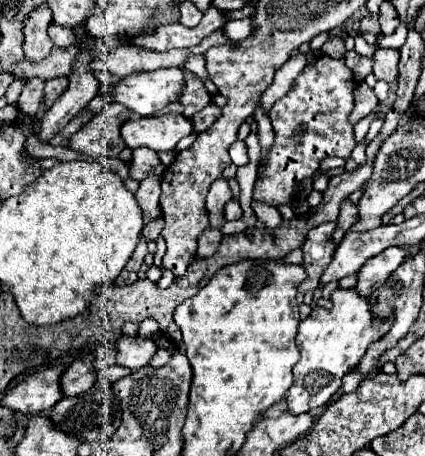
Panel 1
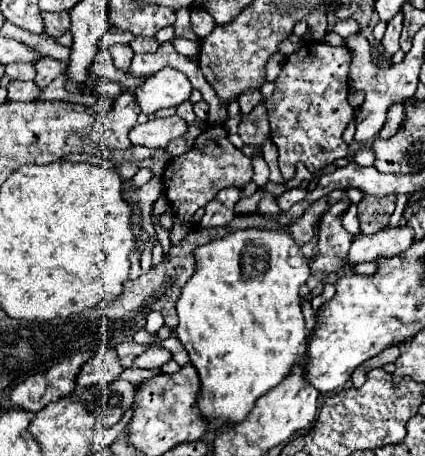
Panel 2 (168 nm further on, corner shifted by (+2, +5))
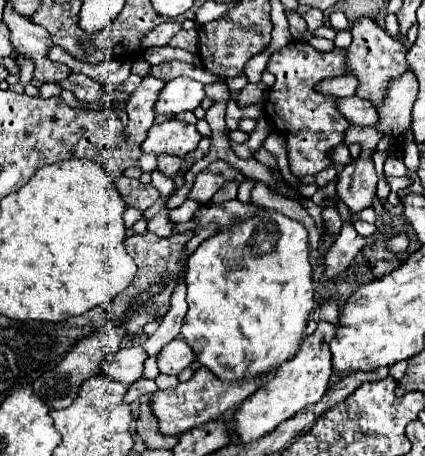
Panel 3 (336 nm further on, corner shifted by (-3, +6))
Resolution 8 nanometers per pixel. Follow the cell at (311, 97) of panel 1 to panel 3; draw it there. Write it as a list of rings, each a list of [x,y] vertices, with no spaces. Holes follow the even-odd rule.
[[[291,41],[283,49],[275,51],[267,63],[267,69],[277,77],[277,81],[269,89],[265,115],[269,115],[275,129],[285,135],[289,167],[295,177],[317,175],[319,171],[331,167],[331,151],[345,143],[345,131],[351,127],[351,121],[339,111],[339,97],[323,95],[315,89],[321,81],[347,75],[345,51],[347,49],[335,47],[329,53],[321,53],[307,41]]]

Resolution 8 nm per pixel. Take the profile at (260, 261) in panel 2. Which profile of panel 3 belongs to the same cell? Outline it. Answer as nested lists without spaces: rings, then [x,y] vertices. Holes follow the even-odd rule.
[[[263,213],[221,229],[217,235],[205,239],[187,259],[185,283],[189,311],[181,327],[185,343],[193,347],[199,363],[225,383],[253,381],[253,377],[277,369],[293,359],[301,347],[301,339],[305,341],[305,327],[315,307],[311,273],[307,229],[299,221],[281,213]]]

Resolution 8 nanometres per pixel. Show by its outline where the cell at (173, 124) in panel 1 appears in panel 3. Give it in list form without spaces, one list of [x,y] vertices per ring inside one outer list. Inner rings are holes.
[[[165,119],[163,123],[153,123],[147,139],[143,141],[143,153],[169,153],[169,155],[187,155],[197,147],[201,135],[195,125],[179,121],[179,119]]]

